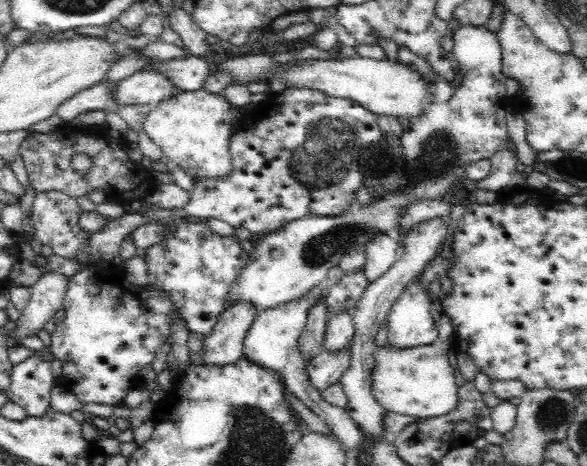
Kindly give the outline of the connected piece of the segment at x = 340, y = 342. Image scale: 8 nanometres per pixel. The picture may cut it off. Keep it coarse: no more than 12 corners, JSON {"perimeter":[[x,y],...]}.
{"perimeter":[[352,312],[332,315],[323,350],[345,351],[353,334]]}

